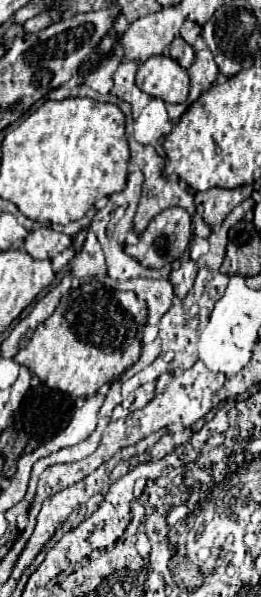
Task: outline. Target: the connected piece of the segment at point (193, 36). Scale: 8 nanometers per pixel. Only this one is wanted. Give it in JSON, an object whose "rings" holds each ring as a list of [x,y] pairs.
{"rings":[[[184,21],[182,29],[180,29],[180,37],[182,37],[182,39],[188,43],[188,45],[192,45],[192,43],[198,39],[200,31],[202,31],[202,27],[200,27],[198,23],[192,23],[192,21]]]}

